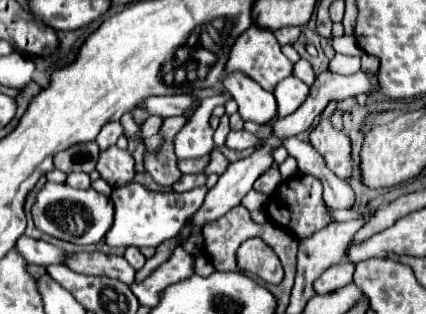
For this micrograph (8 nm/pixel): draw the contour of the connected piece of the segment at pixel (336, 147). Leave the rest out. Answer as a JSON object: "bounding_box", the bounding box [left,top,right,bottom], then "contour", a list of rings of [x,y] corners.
{"bounding_box":[311,106,353,180],"contour":[[[335,106],[327,108],[323,112],[321,122],[311,130],[311,146],[323,156],[327,168],[339,176],[341,180],[349,180],[353,172],[353,160],[351,160],[351,140],[345,132],[335,130],[329,124],[329,116],[333,114]]]}

